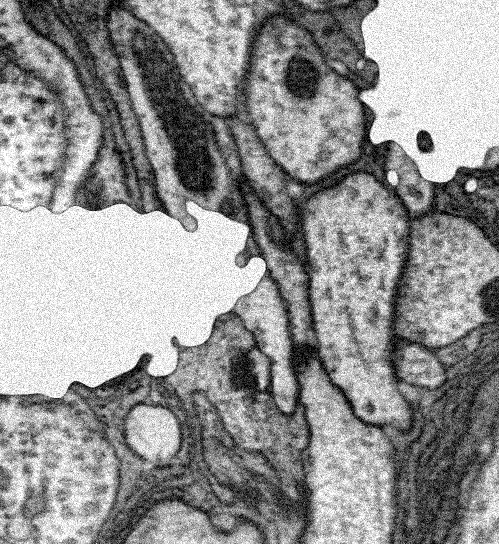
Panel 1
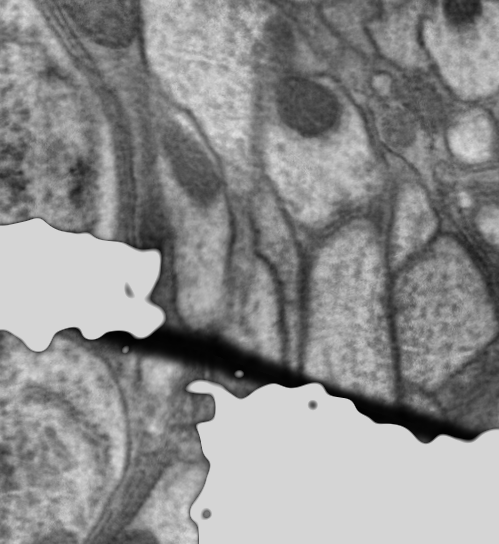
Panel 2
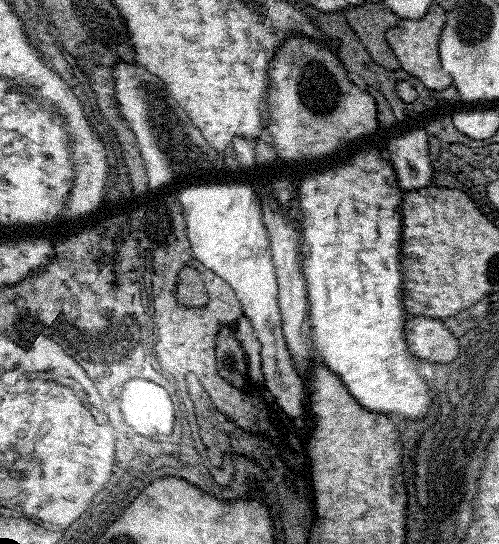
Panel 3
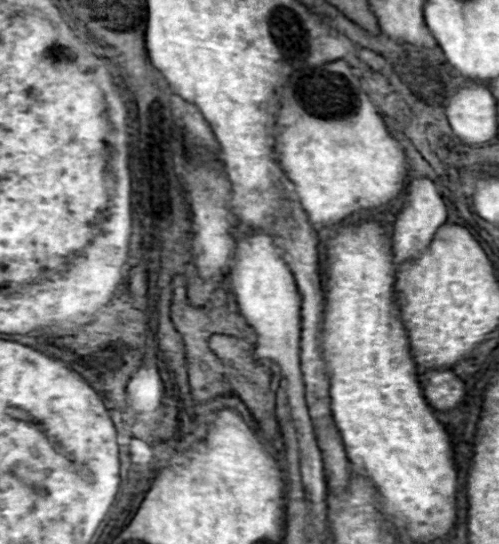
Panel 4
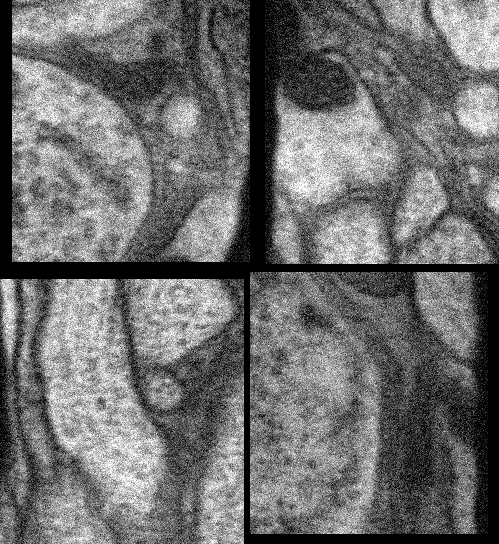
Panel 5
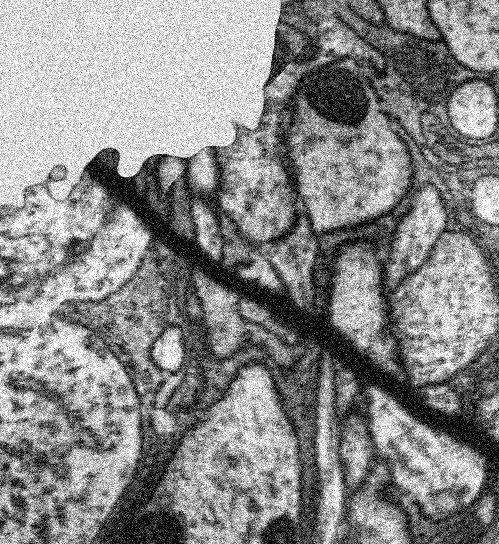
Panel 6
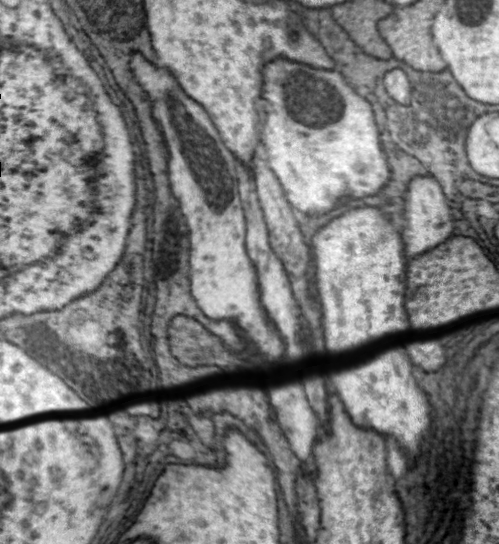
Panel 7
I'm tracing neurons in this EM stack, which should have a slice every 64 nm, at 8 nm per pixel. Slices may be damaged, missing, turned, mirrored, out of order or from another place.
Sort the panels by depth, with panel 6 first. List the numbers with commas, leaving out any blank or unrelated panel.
6, 4, 5, 2, 7, 3, 1

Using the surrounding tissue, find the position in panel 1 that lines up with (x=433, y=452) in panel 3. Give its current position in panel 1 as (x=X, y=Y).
(x=424, y=472)

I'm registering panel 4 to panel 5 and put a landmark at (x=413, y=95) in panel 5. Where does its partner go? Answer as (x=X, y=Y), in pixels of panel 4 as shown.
(x=411, y=104)

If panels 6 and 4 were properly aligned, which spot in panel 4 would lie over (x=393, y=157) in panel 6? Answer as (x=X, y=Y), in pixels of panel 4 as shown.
(x=390, y=156)

